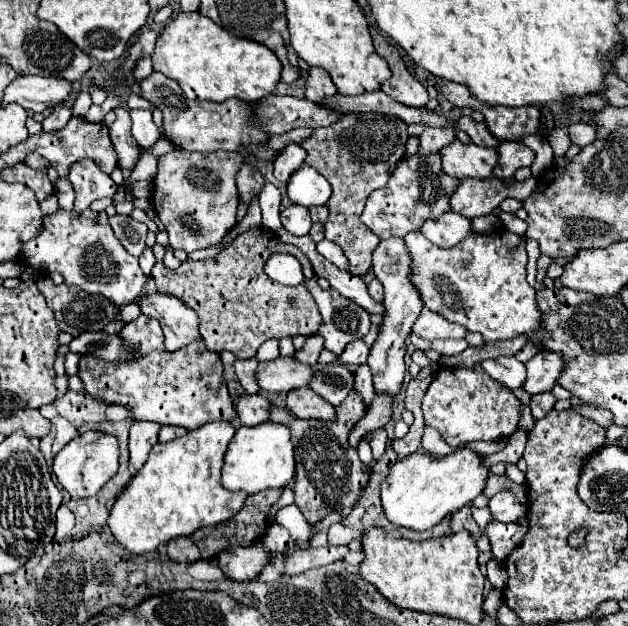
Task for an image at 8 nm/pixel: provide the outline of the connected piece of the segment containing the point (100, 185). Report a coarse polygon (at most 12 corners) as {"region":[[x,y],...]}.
{"region":[[91,159],[71,167],[75,211],[113,197],[117,185]]}

